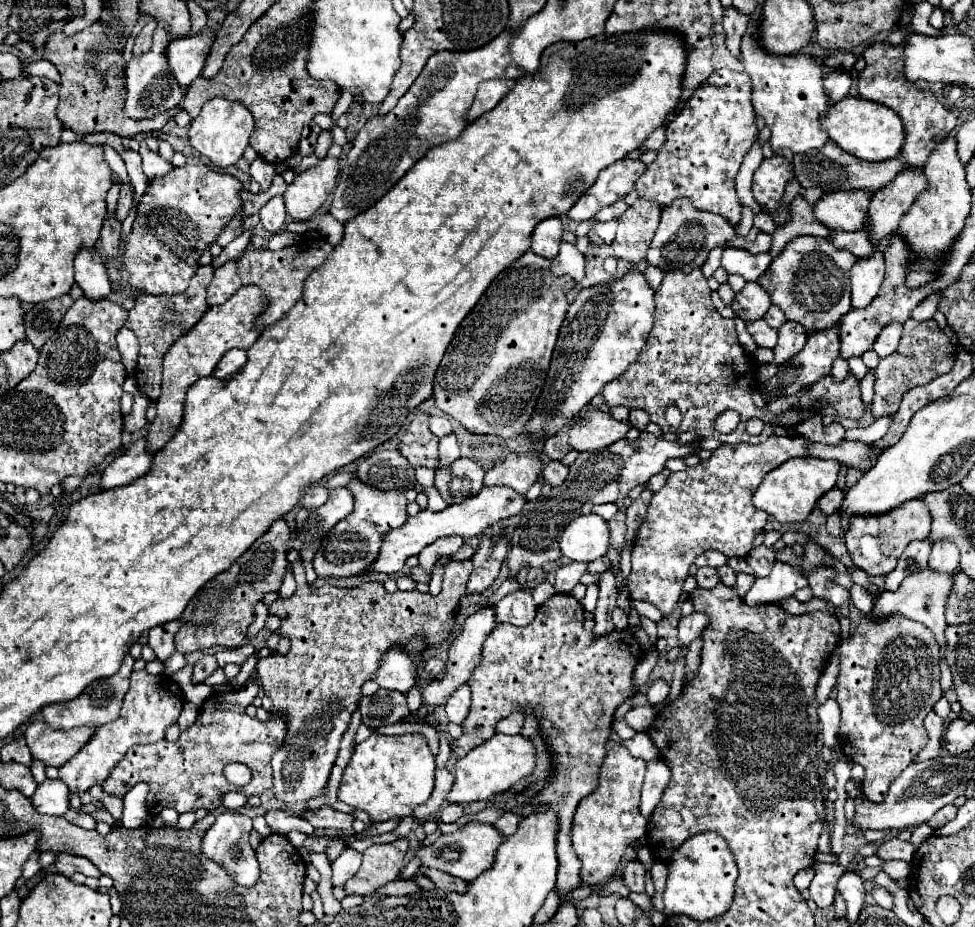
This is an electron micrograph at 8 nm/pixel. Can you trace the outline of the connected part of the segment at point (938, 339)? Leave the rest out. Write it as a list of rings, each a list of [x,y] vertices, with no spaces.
[[[909,319],[903,325],[903,337],[899,343],[899,349],[881,359],[881,363],[875,369],[875,397],[871,403],[871,411],[875,417],[881,415],[891,415],[899,409],[901,397],[919,385],[927,385],[929,381],[933,381],[935,377],[947,373],[953,363],[955,363],[955,355],[957,355],[957,347],[951,345],[949,337],[939,329],[935,319],[927,319],[927,321],[915,321]]]

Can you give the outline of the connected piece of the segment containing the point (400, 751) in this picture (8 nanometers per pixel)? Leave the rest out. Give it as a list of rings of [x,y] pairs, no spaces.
[[[423,735],[369,737],[359,743],[343,773],[339,799],[351,807],[369,813],[371,823],[403,819],[413,815],[413,809],[425,803],[433,791],[435,757]]]

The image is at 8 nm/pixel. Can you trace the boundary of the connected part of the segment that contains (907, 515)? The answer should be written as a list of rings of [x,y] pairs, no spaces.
[[[915,499],[915,501],[903,503],[901,507],[897,507],[897,511],[889,511],[889,515],[881,515],[881,519],[851,519],[851,525],[845,533],[845,545],[847,545],[847,551],[853,563],[859,569],[863,569],[869,575],[887,575],[897,565],[897,559],[903,553],[903,549],[907,547],[907,543],[913,539],[925,539],[929,535],[929,529],[931,529],[929,509],[925,507],[923,499]]]

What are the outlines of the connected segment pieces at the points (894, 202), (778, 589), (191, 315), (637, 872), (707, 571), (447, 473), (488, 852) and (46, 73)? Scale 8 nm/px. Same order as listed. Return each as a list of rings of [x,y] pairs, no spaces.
[[[903,171],[889,187],[883,187],[875,193],[871,199],[869,211],[867,211],[867,225],[865,233],[869,235],[869,241],[873,247],[877,247],[885,237],[893,235],[899,227],[899,219],[905,211],[913,205],[919,191],[927,187],[927,179],[921,171]]]
[[[775,561],[775,567],[769,577],[765,579],[755,579],[753,587],[745,595],[745,601],[755,605],[755,603],[775,603],[785,597],[791,597],[797,589],[809,587],[807,577],[797,573],[791,565]]]
[[[199,267],[195,275],[189,281],[189,289],[179,293],[179,295],[139,295],[135,297],[135,305],[129,311],[125,327],[129,327],[137,339],[139,339],[139,361],[135,369],[135,379],[139,385],[139,391],[149,397],[151,401],[159,399],[159,389],[161,389],[161,361],[165,351],[173,345],[175,339],[185,335],[209,309],[205,301],[205,291],[207,285],[213,277],[213,267]]]
[[[629,861],[623,875],[623,883],[633,893],[645,893],[645,867],[639,861]]]
[[[701,567],[701,569],[697,571],[695,579],[697,579],[697,585],[703,587],[703,589],[711,589],[711,587],[715,587],[715,585],[719,583],[717,569],[713,569],[713,567]]]
[[[457,459],[449,467],[435,471],[435,485],[441,497],[453,505],[477,495],[483,487],[485,469],[471,459]]]
[[[467,823],[461,829],[457,829],[455,833],[449,835],[441,835],[433,845],[419,845],[413,855],[421,861],[421,865],[425,867],[435,867],[439,871],[445,871],[453,877],[459,877],[463,881],[475,881],[481,871],[489,869],[493,863],[493,855],[499,847],[499,843],[503,841],[501,833],[493,827],[493,825],[485,825],[485,823]]]
[[[40,60],[33,63],[25,63],[25,73],[31,77],[47,77],[57,84],[61,82],[60,74],[56,67],[47,60]]]

